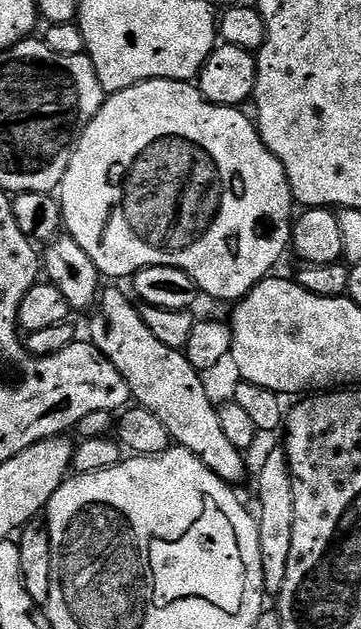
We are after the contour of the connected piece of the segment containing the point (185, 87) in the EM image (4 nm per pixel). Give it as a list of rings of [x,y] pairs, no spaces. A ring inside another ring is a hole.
[[[152,79],[131,89],[114,91],[106,98],[99,113],[86,125],[77,146],[73,148],[69,168],[59,188],[59,202],[64,230],[79,241],[79,245],[83,245],[83,253],[95,261],[102,276],[109,278],[110,275],[113,281],[121,281],[117,279],[128,280],[148,267],[174,267],[191,277],[202,296],[210,295],[213,299],[244,299],[256,283],[272,272],[269,270],[284,257],[285,251],[287,255],[293,238],[295,200],[291,185],[279,157],[275,157],[275,153],[263,145],[257,124],[247,121],[238,108],[220,107],[218,103],[207,101],[192,82],[179,79]]]

